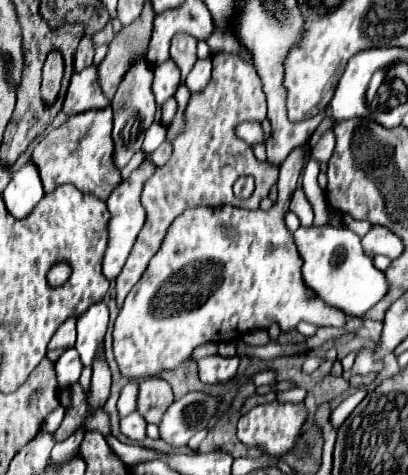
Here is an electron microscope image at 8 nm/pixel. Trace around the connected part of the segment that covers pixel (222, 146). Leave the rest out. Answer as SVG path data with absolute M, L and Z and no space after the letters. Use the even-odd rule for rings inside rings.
M215 28L211 38L207 40L213 56L213 76L211 82L199 92L191 94L191 100L185 108L185 128L171 142L173 154L169 162L161 168L155 168L153 176L143 184L141 204L147 212L145 224L135 240L131 256L127 258L123 272L117 276L117 304L121 306L129 290L143 276L151 256L159 250L167 228L187 208L195 206L239 206L239 208L259 208L259 202L269 194L269 188L277 184L279 168L267 162L259 162L253 154L253 148L235 136L235 126L241 122L263 122L267 118L267 104L259 84L259 76L255 68L249 64L251 56L245 54L235 40L233 34L225 34ZM219 52L219 54L217 54ZM239 52L239 54L231 54ZM239 176L255 176L257 188L249 200L237 200L233 196L231 186Z

